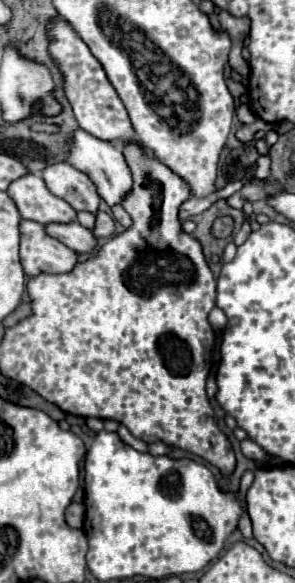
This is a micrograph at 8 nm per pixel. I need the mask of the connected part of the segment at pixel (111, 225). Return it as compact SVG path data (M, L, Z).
M98 212L96 214L96 228L94 236L106 236L112 238L116 234L116 220L110 212Z

